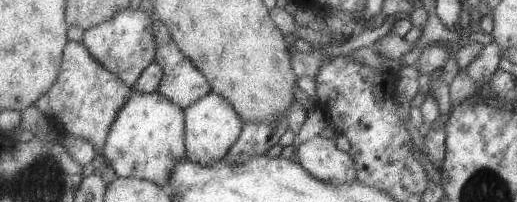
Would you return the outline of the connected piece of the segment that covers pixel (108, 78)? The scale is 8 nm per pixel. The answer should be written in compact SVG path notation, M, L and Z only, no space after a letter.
M67 41L62 50L62 61L55 82L33 105L51 121L61 136L70 134L89 141L96 153L101 155L108 129L130 94L131 90L123 81L91 57L82 43Z

